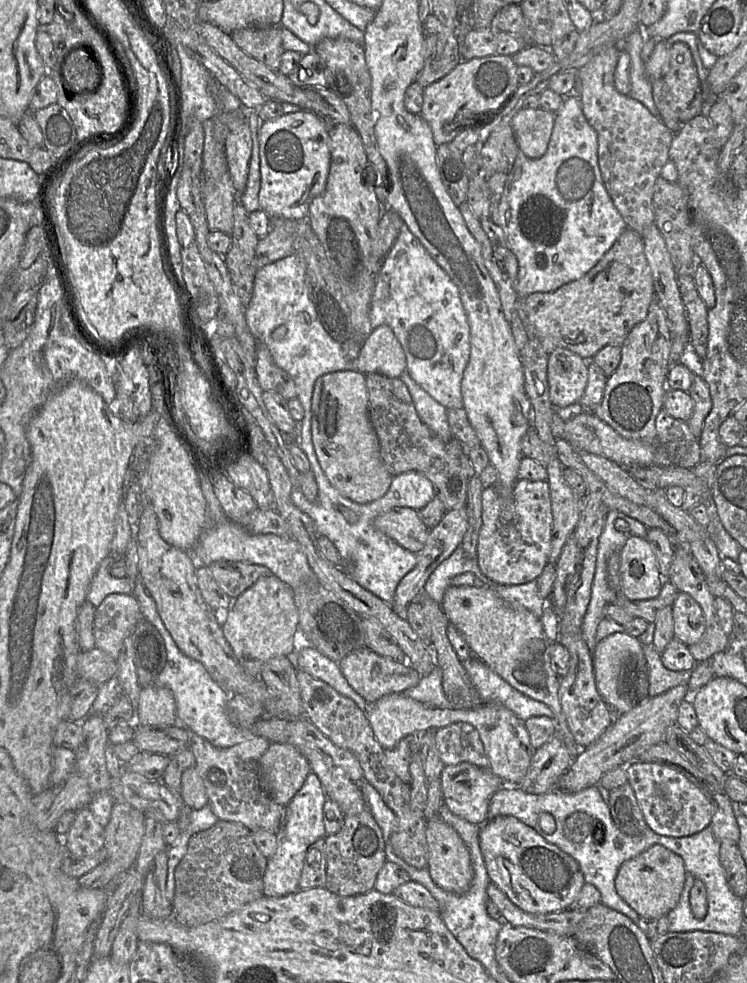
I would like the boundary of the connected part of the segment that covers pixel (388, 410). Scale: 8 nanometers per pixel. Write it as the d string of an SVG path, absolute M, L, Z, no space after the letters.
M371 373L366 376L366 387L369 399L369 417L380 442L383 462L392 476L416 471L425 475L433 484L436 497L444 504L447 512L464 507L469 477L461 463L461 455L466 455L466 447L457 439L443 441L438 438L419 418L412 397L405 383L399 378Z

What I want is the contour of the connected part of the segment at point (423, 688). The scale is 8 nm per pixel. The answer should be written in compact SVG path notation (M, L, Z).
M437 666L428 675L421 675L419 683L404 692L405 696L434 708L454 709L443 689L442 670Z

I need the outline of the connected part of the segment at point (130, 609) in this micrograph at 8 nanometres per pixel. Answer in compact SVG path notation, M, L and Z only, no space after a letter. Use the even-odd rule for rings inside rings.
M110 594L96 608L94 615L93 634L97 648L110 657L117 659L117 674L124 694L128 697L133 708L137 710L141 685L138 681L138 674L133 660L133 644L131 640L132 629L136 622L142 617L140 606L132 594Z

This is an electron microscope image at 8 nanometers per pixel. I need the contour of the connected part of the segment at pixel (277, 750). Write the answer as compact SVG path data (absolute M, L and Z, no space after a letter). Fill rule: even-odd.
M270 743L258 768L261 788L281 806L290 802L311 773L307 759L291 744Z

